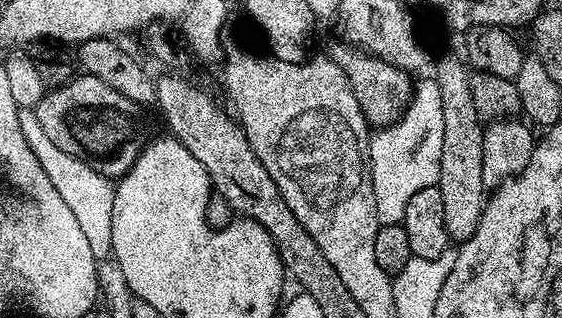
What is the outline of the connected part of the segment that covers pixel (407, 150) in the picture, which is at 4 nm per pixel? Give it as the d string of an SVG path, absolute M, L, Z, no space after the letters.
M435 79L417 80L412 100L391 125L377 128L368 142L368 162L372 168L374 203L381 225L398 225L404 220L406 203L422 187L439 183L442 160L443 103Z

